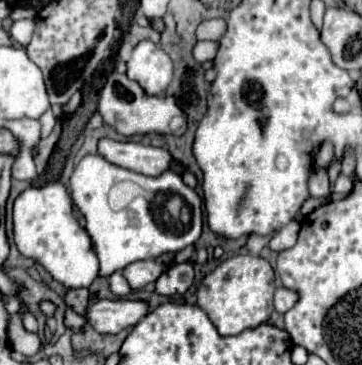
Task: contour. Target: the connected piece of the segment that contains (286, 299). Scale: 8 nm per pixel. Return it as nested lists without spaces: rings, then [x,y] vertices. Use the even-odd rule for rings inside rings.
[[[287,287],[275,289],[275,309],[277,309],[279,313],[289,311],[289,309],[297,303],[297,299],[299,299],[299,295],[297,295],[297,291],[293,291],[293,289],[287,289]]]

